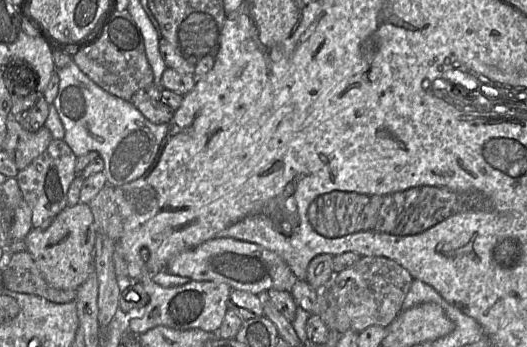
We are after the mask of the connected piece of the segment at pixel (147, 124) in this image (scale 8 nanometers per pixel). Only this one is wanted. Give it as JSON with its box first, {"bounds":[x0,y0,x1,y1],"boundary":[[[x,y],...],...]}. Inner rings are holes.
{"bounds":[52,61,169,187],"boundary":[[[73,61],[56,73],[59,89],[52,105],[65,130],[63,140],[76,157],[98,152],[104,160],[103,173],[107,182],[114,187],[143,176],[154,164],[160,144],[168,135],[169,124],[151,122],[131,101],[114,96],[95,84]]]}

